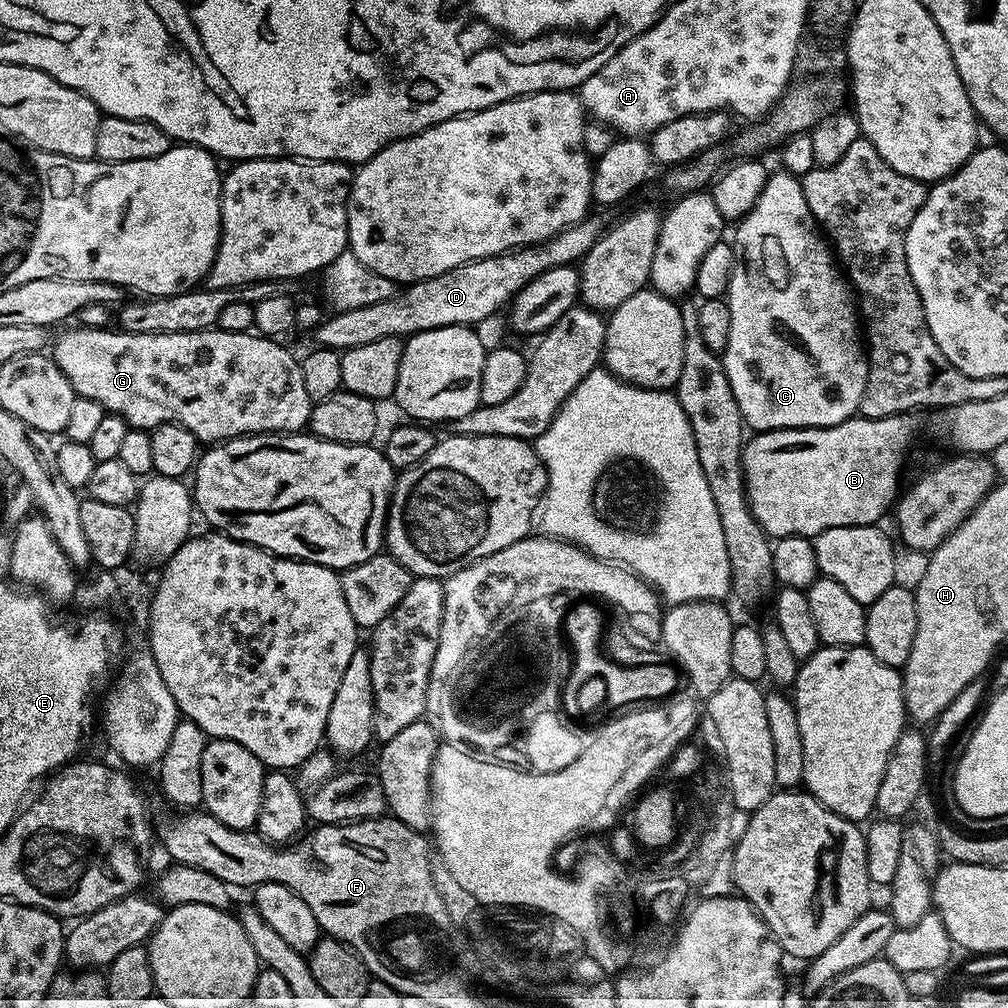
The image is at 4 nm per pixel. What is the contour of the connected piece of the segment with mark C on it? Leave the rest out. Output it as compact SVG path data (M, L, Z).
M783 170L773 171L768 177L758 202L747 212L743 220L735 225L735 228L736 265L732 271L730 286L726 293L726 299L730 306L730 342L722 353L722 359L726 378L730 378L730 390L734 390L734 402L738 402L738 410L742 414L745 425L756 432L771 432L773 428L838 426L842 422L853 419L860 410L862 390L866 390L866 374L868 373L866 344L862 339L858 304L854 299L853 289L850 287L845 273L838 267L837 257L834 255L829 241L818 231L818 225L812 216L810 206L806 206L806 194L802 194L799 179Z

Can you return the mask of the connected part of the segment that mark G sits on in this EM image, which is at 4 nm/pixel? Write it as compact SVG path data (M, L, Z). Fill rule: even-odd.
M76 326L73 332L64 332L57 340L55 337L54 348L56 344L56 352L54 351L54 359L57 366L62 370L62 374L66 374L66 378L77 396L90 398L94 402L98 402L104 408L105 413L113 416L121 416L124 423L133 428L151 430L157 428L160 424L181 424L182 426L186 426L186 430L190 430L195 434L197 441L204 443L205 440L205 445L211 446L226 440L233 440L235 436L280 434L283 432L296 434L307 425L314 402L310 398L310 394L306 394L306 385L302 382L300 360L297 357L292 357L280 345L283 343L277 342L275 339L253 334L251 331L224 332L218 326L207 328L204 331L190 333L130 333L123 330L112 331L108 328Z

